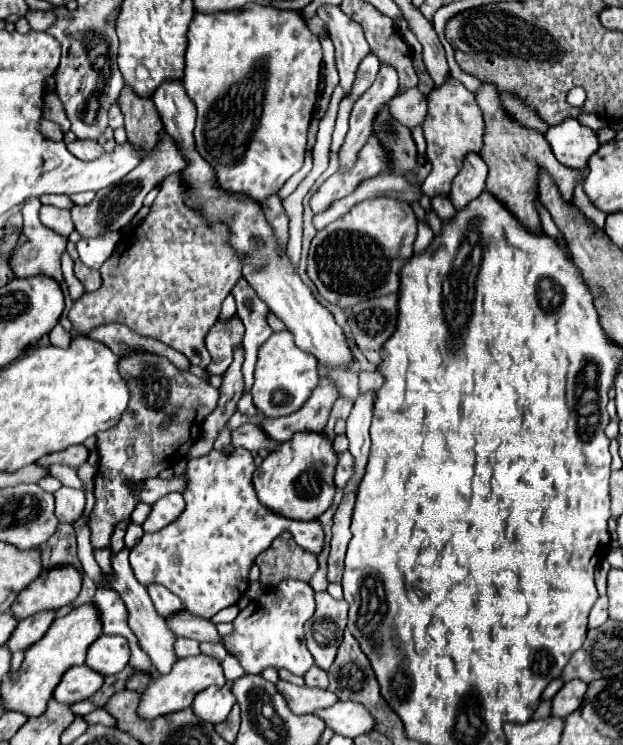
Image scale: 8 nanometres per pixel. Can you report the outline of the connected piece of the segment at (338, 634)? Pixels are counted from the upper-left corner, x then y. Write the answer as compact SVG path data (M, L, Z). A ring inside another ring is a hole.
M328 592L316 594L316 612L306 622L304 630L308 650L322 670L328 670L336 658L346 628L346 614L348 604L344 600L334 600Z

